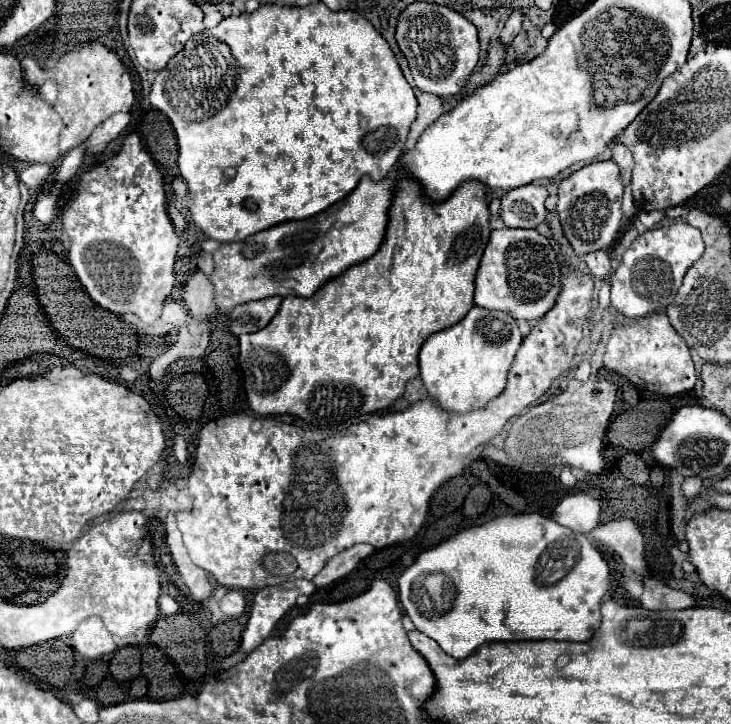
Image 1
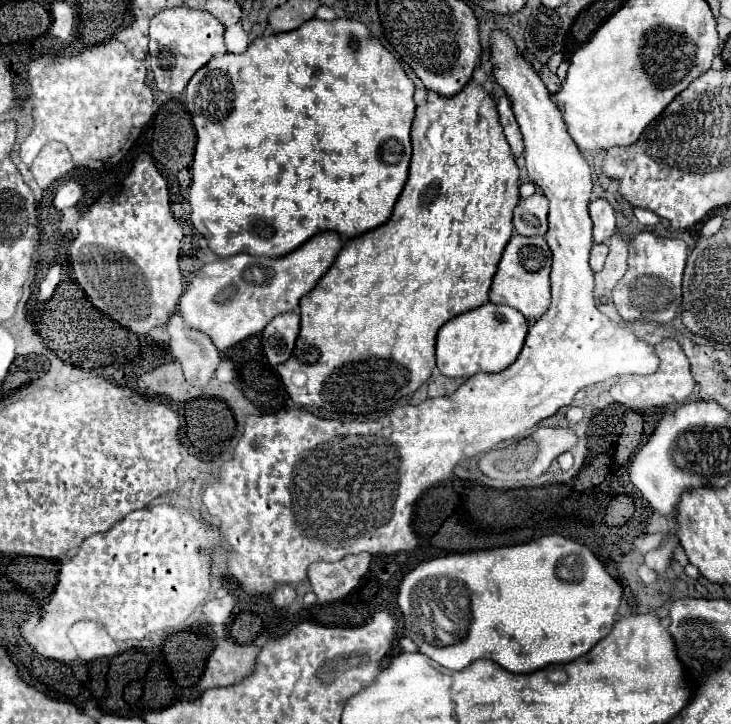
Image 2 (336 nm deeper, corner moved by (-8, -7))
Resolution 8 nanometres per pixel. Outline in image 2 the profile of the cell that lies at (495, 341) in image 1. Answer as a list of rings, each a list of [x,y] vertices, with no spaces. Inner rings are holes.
[[[489,302],[477,310],[459,314],[457,318],[449,320],[437,334],[437,368],[447,378],[469,378],[479,372],[503,372],[517,360],[525,344],[527,330],[529,324],[525,316],[515,308],[501,304]]]

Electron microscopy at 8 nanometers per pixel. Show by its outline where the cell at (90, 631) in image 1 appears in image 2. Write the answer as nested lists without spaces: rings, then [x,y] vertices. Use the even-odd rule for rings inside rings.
[[[81,620],[71,626],[69,638],[77,648],[77,654],[81,660],[97,660],[97,658],[109,658],[119,652],[115,640],[107,634],[107,630],[91,620]]]

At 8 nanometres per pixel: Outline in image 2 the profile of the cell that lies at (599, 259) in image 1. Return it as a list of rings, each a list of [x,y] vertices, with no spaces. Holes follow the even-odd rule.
[[[593,244],[593,248],[591,248],[591,260],[589,260],[593,272],[599,272],[603,268],[607,252],[609,252],[607,244]]]

